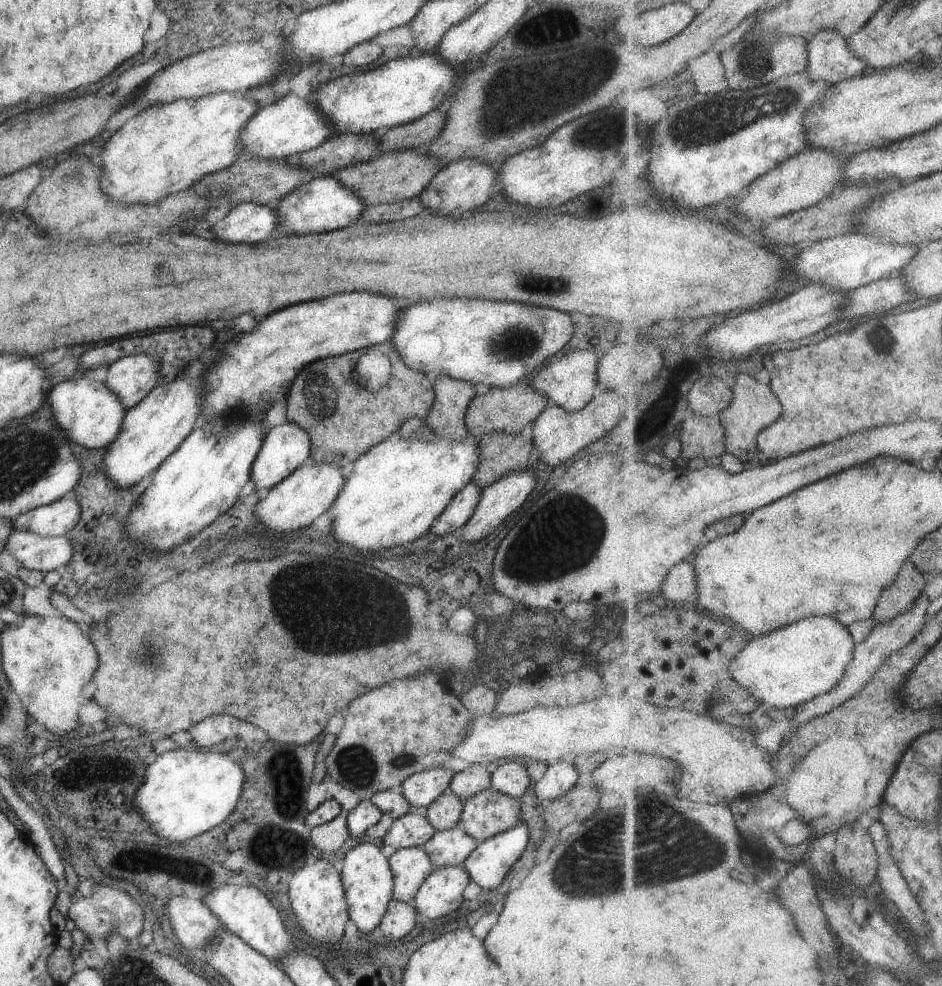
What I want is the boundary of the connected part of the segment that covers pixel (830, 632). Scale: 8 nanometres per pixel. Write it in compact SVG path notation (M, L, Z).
M809 617L779 630L751 637L730 662L731 676L743 688L774 710L799 707L835 688L855 658L855 640L849 629L831 617Z

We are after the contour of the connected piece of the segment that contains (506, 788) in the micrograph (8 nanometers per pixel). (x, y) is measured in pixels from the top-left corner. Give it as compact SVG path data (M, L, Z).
M509 762L499 765L490 774L490 788L518 799L529 786L529 777L525 772L525 765Z

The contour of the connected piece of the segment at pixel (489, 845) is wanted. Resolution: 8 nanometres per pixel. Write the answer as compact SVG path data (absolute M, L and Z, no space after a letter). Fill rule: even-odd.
M519 822L505 832L493 835L478 845L463 861L467 876L483 890L497 888L527 844L527 828Z

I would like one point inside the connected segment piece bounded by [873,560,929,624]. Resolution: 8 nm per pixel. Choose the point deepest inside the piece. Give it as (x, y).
(895, 601)

